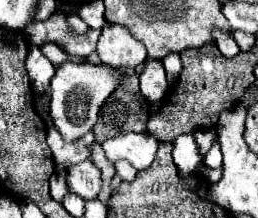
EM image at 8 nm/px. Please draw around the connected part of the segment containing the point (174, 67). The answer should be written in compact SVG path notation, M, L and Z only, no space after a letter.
M167 55L163 57L163 67L167 71L167 79L169 83L173 83L181 71L181 61L179 61L179 55Z

